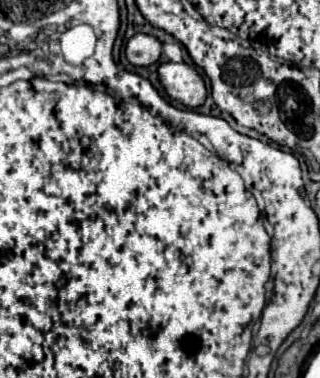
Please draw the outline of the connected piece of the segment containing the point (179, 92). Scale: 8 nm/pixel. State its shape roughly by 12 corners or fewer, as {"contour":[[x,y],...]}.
{"contour":[[183,62],[159,66],[169,98],[199,108],[207,90],[195,68]]}

